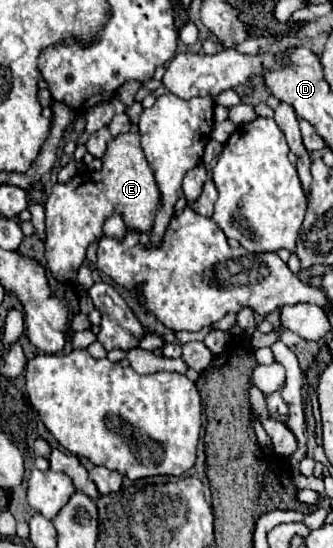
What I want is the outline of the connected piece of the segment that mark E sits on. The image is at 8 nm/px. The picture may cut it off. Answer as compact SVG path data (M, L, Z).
M124 132L116 136L104 156L102 170L76 174L68 184L54 184L46 198L46 262L52 276L60 280L76 280L76 270L84 262L90 242L102 236L102 224L112 212L120 212L128 228L148 232L152 228L160 192L150 164L140 146L140 134Z

